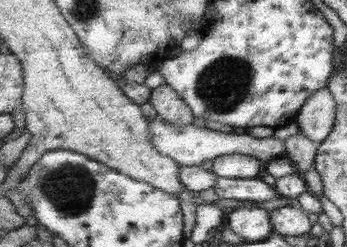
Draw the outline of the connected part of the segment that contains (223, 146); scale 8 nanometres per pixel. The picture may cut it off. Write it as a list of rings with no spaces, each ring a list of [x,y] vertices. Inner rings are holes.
[[[156,117],[151,121],[151,142],[155,148],[162,154],[167,154],[182,166],[200,166],[207,159],[217,159],[223,155],[241,153],[257,157],[259,161],[271,162],[277,158],[285,156],[287,151],[285,141],[269,136],[265,138],[252,137],[250,134],[236,134],[233,132],[224,133],[217,130],[211,130],[207,127],[197,127],[197,125],[171,125]]]

